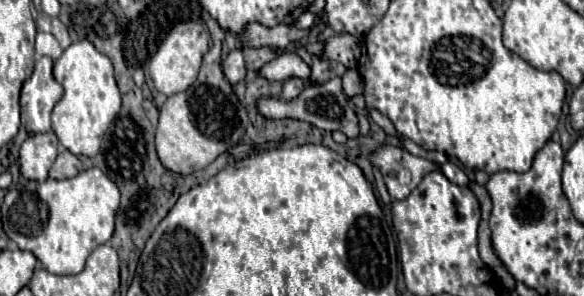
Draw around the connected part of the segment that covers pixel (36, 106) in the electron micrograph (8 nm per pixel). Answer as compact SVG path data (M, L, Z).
M39 58L21 90L21 120L29 134L51 130L51 110L61 96L63 86L53 78L53 60Z

